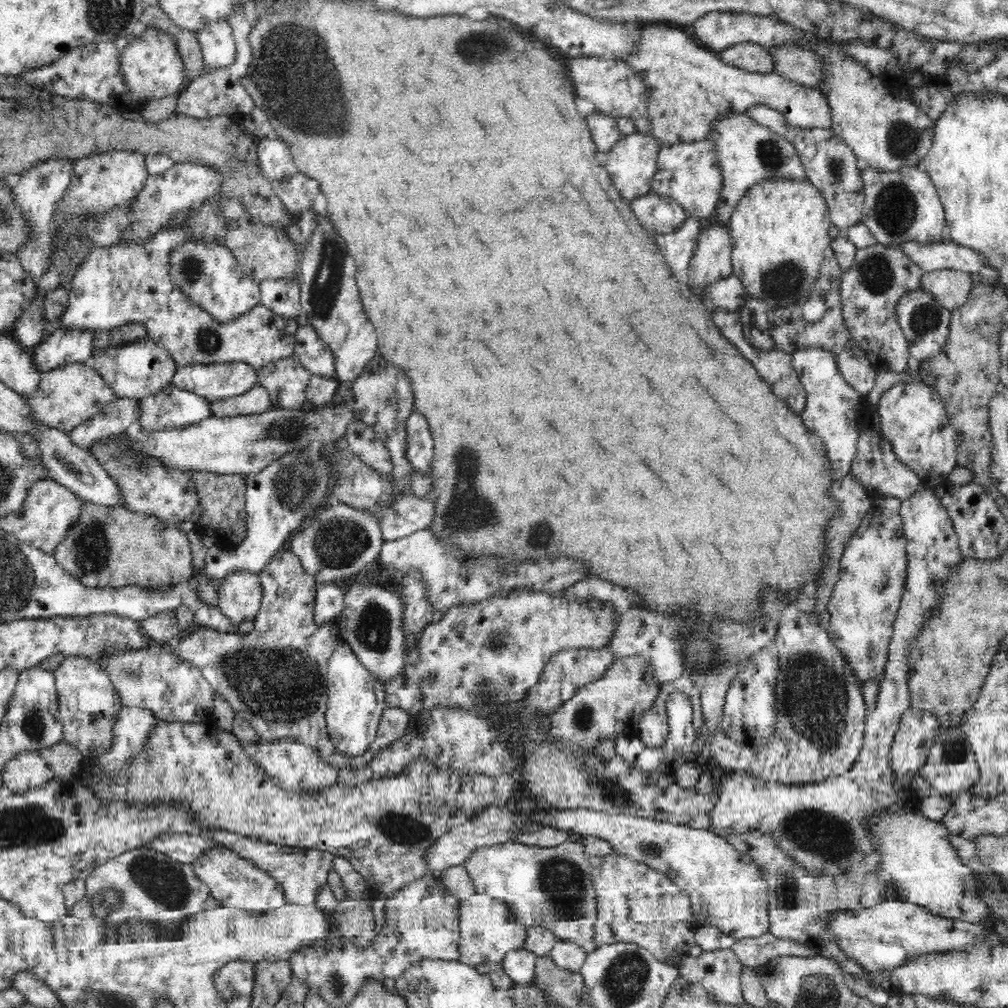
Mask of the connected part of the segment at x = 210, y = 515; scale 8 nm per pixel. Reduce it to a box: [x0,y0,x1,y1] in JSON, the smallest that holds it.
[190,473,247,549]

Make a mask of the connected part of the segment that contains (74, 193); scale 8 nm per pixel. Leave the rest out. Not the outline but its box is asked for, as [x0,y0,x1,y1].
[55,150,149,215]

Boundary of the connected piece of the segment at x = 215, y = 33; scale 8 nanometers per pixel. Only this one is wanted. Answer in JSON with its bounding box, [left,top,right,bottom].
[195,18,237,72]

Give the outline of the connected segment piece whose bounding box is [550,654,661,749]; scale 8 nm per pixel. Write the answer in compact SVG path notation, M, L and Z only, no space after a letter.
M626 655L616 659L602 678L581 686L570 700L563 702L551 714L550 730L554 738L584 749L595 748L602 737L616 739L620 734L637 734L642 715L652 708L660 690L653 662L644 655Z

